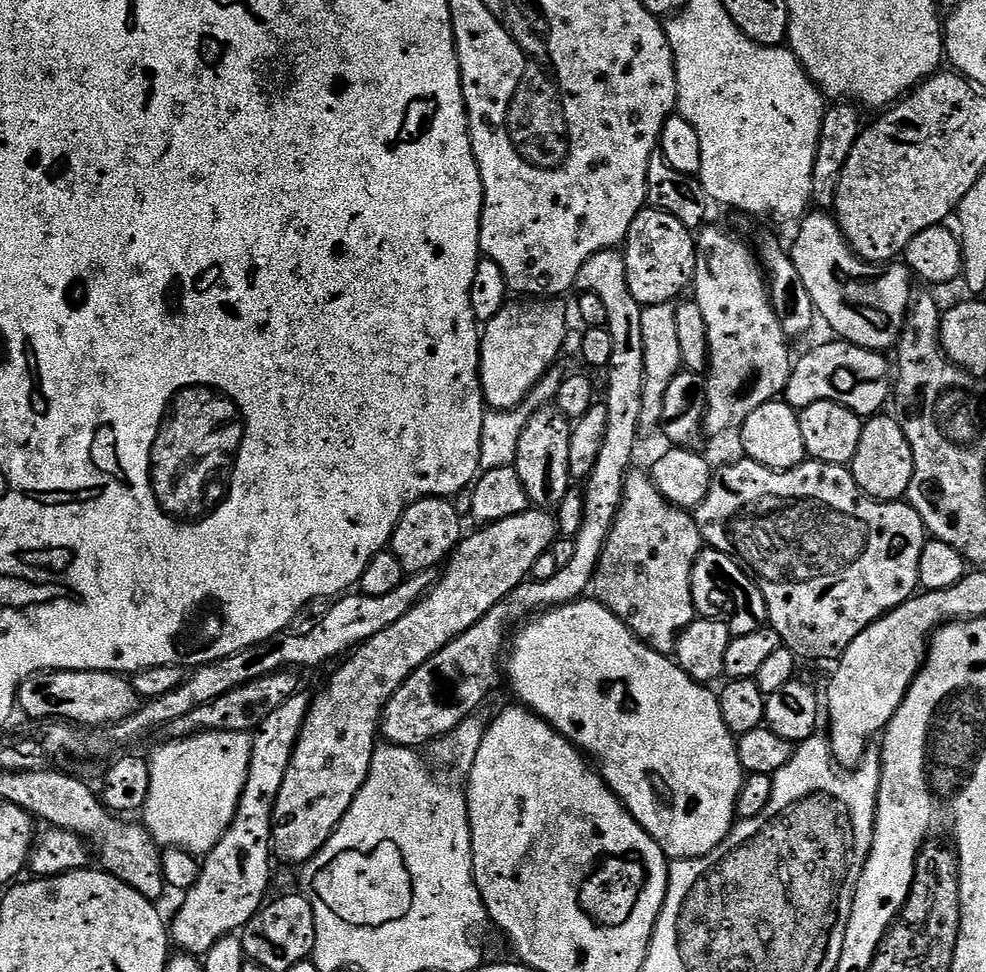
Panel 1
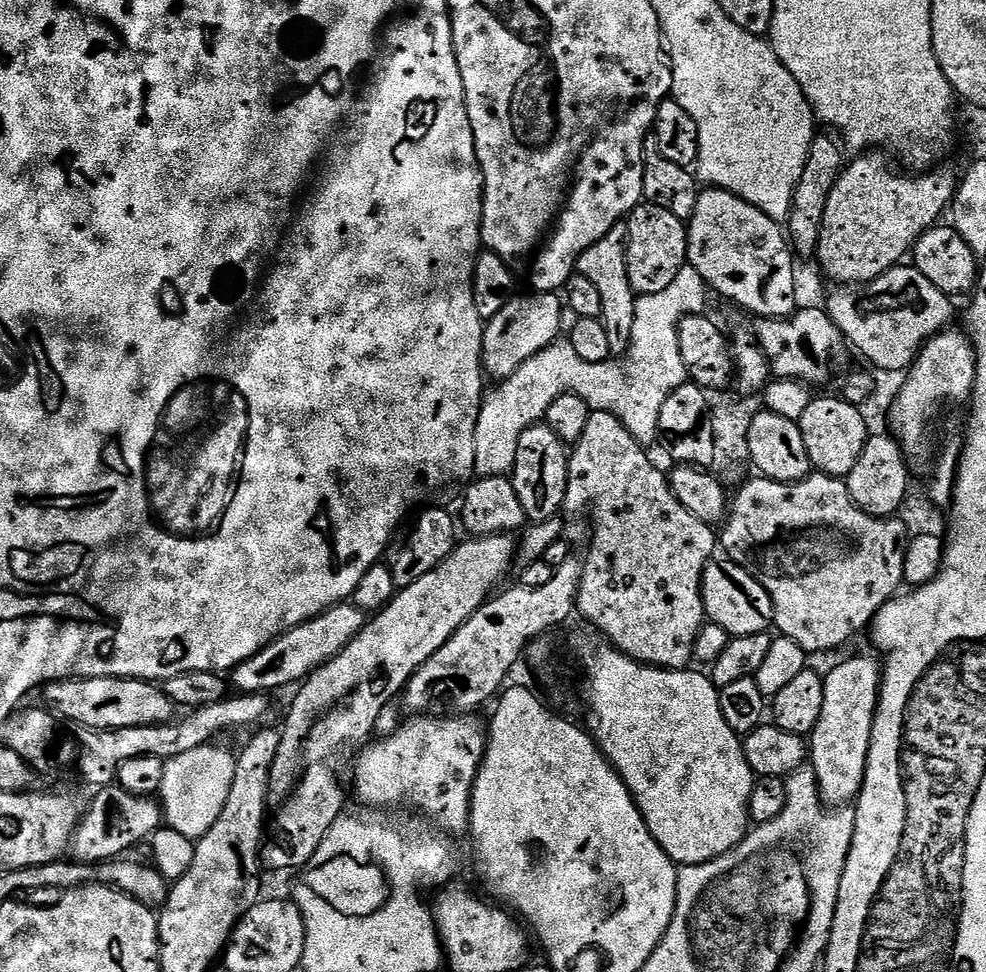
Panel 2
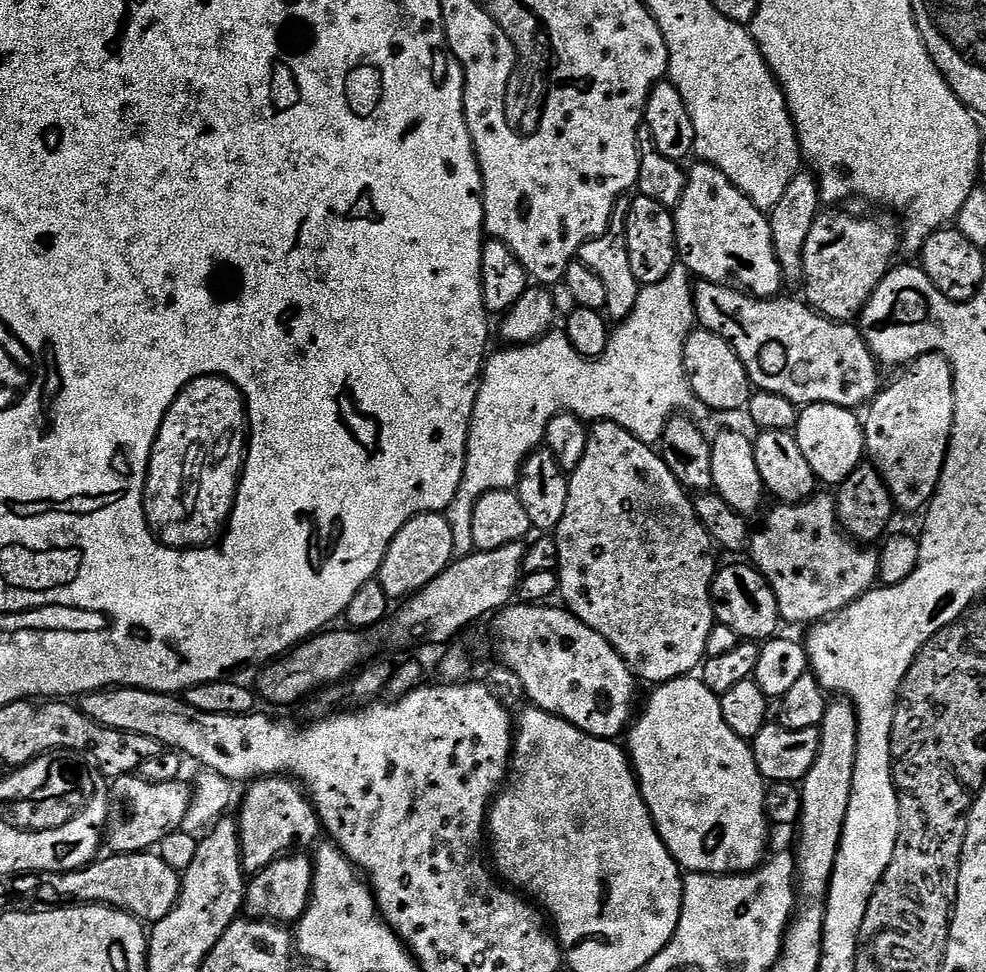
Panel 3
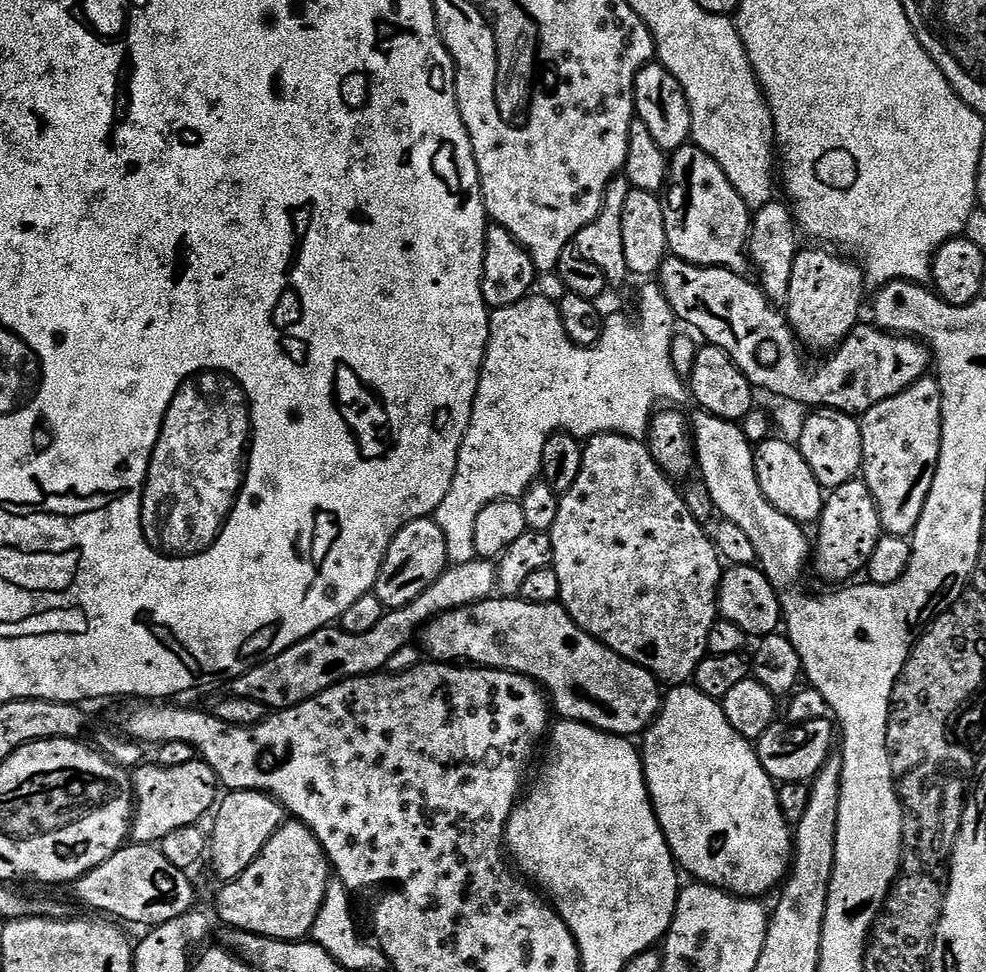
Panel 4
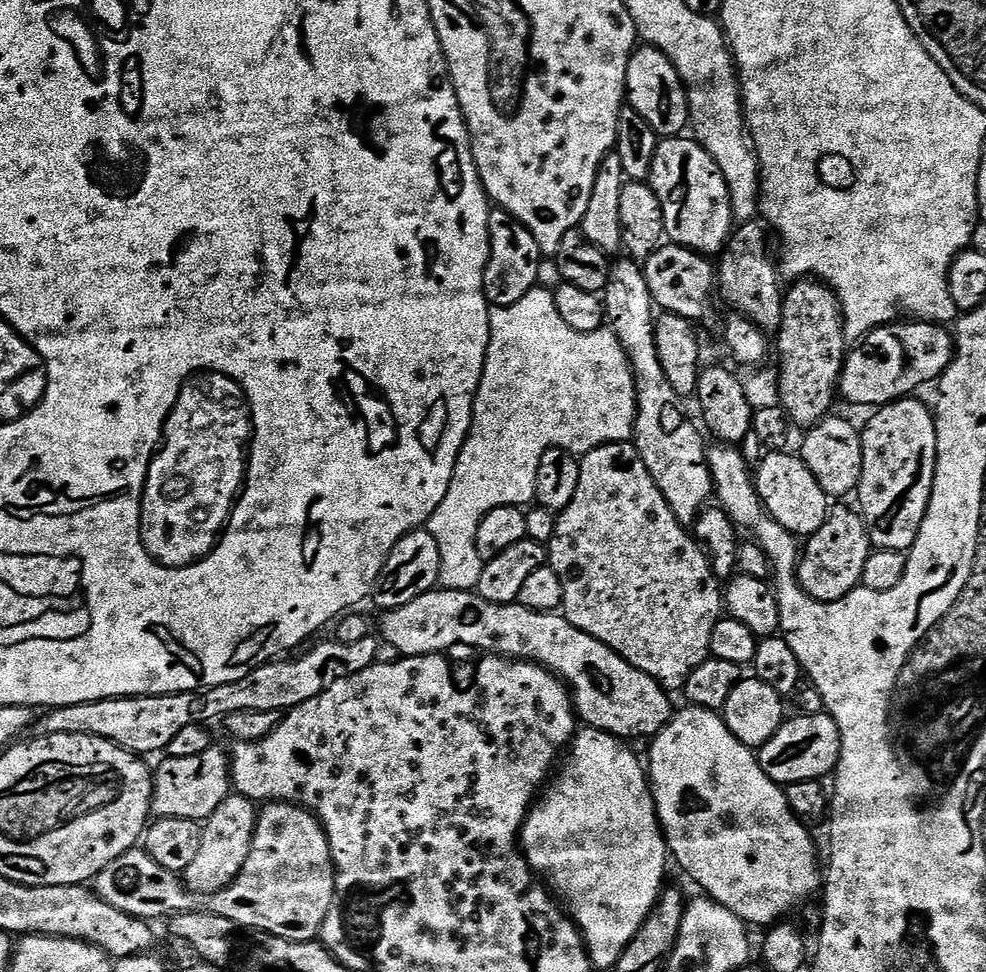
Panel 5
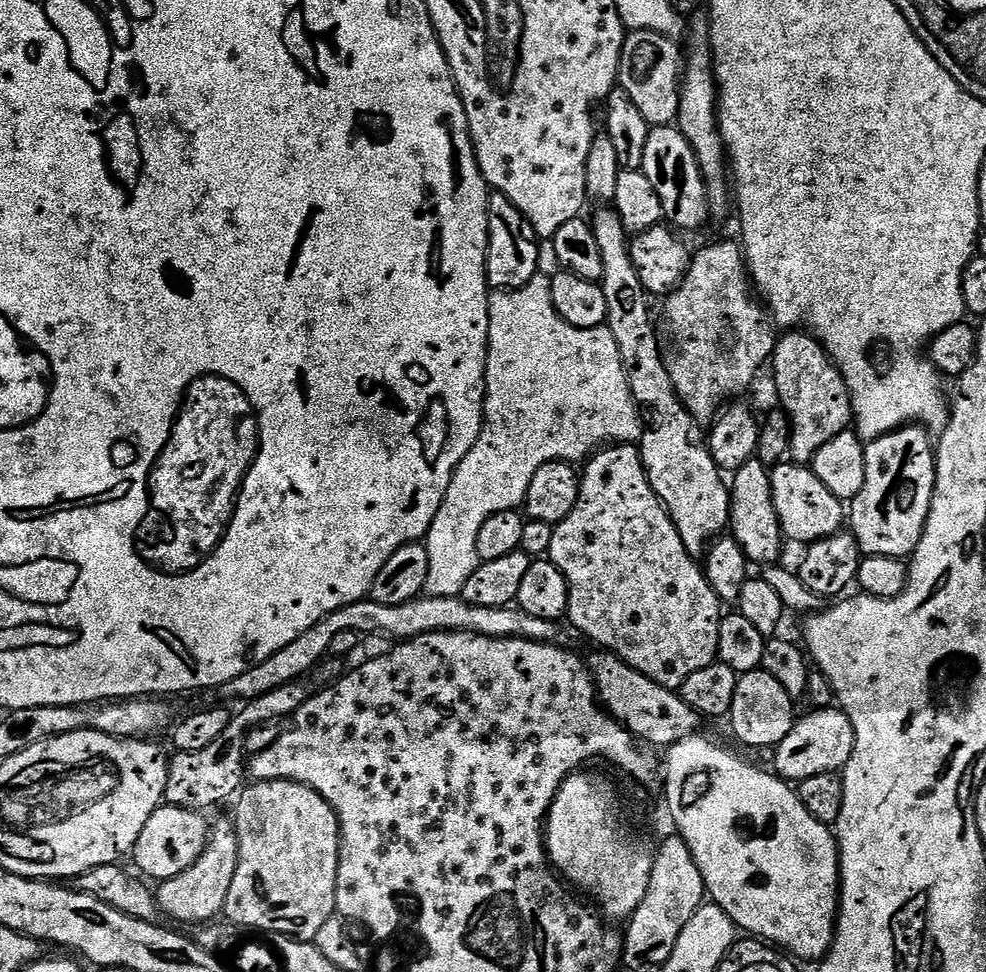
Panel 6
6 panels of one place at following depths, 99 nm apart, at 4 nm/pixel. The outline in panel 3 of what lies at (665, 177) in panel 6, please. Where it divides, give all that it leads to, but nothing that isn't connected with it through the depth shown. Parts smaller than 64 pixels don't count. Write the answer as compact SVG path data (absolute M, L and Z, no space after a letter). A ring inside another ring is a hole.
M696 162L693 168L687 169L688 181L686 182L686 190L682 194L682 198L675 206L674 215L676 218L676 250L678 253L679 263L683 264L693 277L700 280L708 280L711 284L728 284L739 286L743 291L757 298L776 298L781 295L780 288L785 287L784 275L780 269L780 260L776 257L776 243L772 237L771 219L762 211L758 210L758 206L754 206L754 202L750 202L750 198L746 198L746 194L742 194L742 190L738 190L730 182L730 178L726 178L726 174L722 174L722 170L718 170L712 164Z

